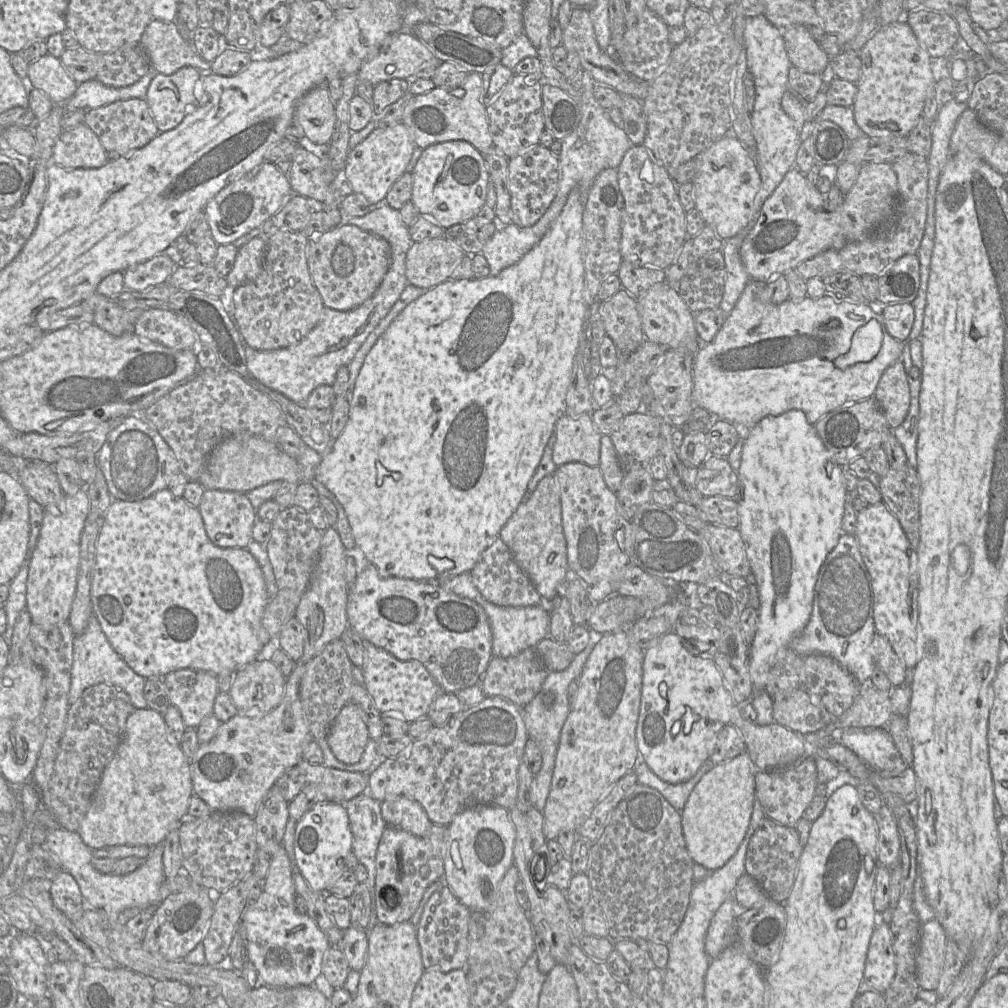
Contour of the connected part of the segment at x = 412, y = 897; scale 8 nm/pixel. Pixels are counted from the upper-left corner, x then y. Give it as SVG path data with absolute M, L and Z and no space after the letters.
M433 824L424 836L386 827L375 858L375 910L377 922L394 925L409 921L426 889L444 876L444 843L447 826Z

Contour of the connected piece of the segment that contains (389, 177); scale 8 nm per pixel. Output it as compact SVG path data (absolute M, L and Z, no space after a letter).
M404 123L375 128L348 153L345 175L353 193L362 194L374 205L385 203L388 191L406 172L415 148L413 136Z

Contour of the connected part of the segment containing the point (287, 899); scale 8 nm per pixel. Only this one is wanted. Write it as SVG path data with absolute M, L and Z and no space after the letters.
M284 847L272 855L261 887L258 901L245 909L240 921L245 930L245 945L250 962L255 966L261 981L269 987L313 985L322 974L323 960L331 944L309 916L296 910L293 872Z

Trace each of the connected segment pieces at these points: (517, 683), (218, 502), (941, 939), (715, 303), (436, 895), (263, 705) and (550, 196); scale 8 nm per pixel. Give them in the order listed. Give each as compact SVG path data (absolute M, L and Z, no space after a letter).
M546 636L535 647L528 648L515 656L508 658L493 656L479 684L486 697L500 696L521 708L538 694L549 671L566 669L574 656L566 643L556 642L550 636Z
M205 489L197 507L210 541L222 548L245 548L252 538L252 529L257 520L256 509L252 506L246 493Z
M933 919L921 924L919 950L916 957L917 983L920 989L935 991L944 967L947 934Z
M712 251L698 258L674 286L688 308L695 314L705 309L717 309L724 294L726 266L724 256L719 251Z
M447 885L433 893L424 907L416 929L422 963L426 970L438 969L449 972L467 966L470 915L471 911L459 901Z
M254 660L240 668L228 692L238 714L256 718L282 701L287 678L271 660Z
M540 144L509 159L508 189L511 197L511 223L519 227L530 227L536 224L556 197L559 178L558 156Z

